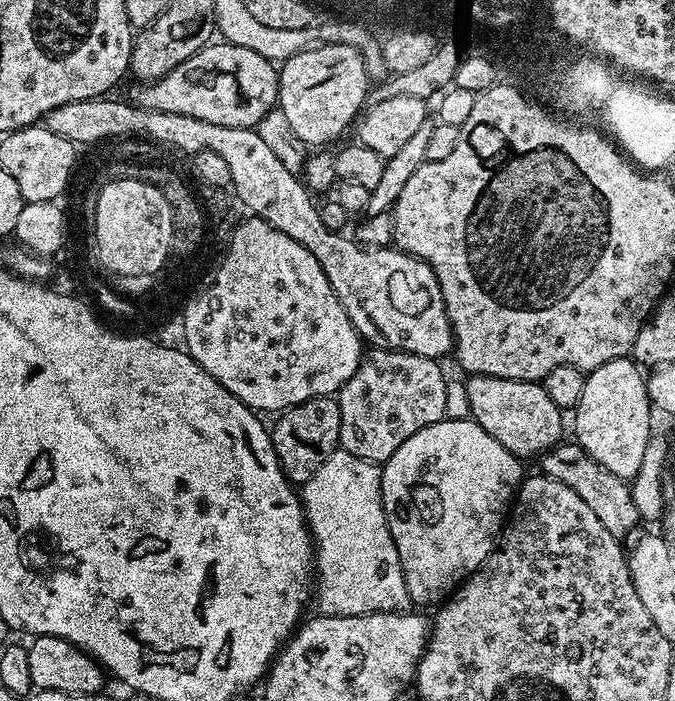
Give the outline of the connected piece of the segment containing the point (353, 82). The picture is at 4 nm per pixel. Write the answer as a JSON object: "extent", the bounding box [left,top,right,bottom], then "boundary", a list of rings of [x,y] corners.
{"extent":[278,45,370,146],"boundary":[[[315,45],[283,61],[279,73],[278,107],[282,114],[286,114],[294,134],[298,134],[298,138],[302,138],[302,142],[309,146],[328,146],[331,140],[338,139],[351,126],[352,119],[354,124],[361,115],[370,96],[366,66],[354,46]]]}

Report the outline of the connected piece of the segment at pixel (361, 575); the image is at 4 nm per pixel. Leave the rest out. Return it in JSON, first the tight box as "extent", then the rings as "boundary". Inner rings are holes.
{"extent":[302,450,410,616],"boundary":[[[338,450],[314,470],[314,474],[302,485],[302,503],[304,519],[308,521],[308,531],[314,541],[314,600],[320,603],[319,611],[326,616],[367,616],[369,612],[403,612],[409,607],[410,601],[406,582],[402,574],[402,566],[398,558],[398,550],[394,546],[394,538],[390,534],[390,526],[386,522],[382,490],[380,489],[381,465],[371,464],[368,460],[358,458],[349,452]]]}

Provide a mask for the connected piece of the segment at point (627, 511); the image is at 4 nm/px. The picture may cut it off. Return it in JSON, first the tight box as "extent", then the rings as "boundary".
{"extent":[538,442,642,534],"boundary":[[[575,442],[555,444],[539,457],[538,463],[539,471],[543,475],[570,486],[570,490],[574,490],[574,494],[578,494],[578,498],[582,498],[582,502],[586,502],[586,506],[590,506],[594,514],[598,514],[598,519],[602,526],[606,526],[606,530],[623,534],[634,531],[638,526],[641,527],[642,521],[638,514],[638,506],[634,506],[629,481],[618,478],[618,474],[610,474],[606,466],[594,462],[594,458],[586,454],[582,445]]]}

